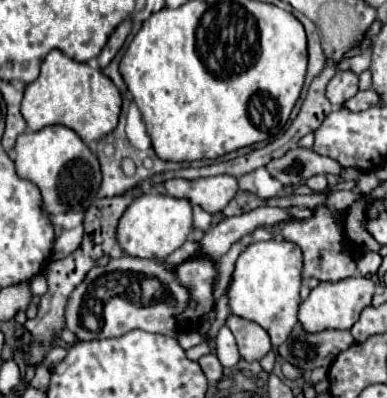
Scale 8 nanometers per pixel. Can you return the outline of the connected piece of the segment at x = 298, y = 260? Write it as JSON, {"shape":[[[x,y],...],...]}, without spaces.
{"shape":[[[258,241],[246,247],[236,261],[232,273],[232,285],[228,289],[230,309],[234,315],[254,321],[264,327],[278,347],[286,341],[292,327],[298,323],[300,307],[300,285],[302,285],[302,253],[298,245],[290,241]]]}

